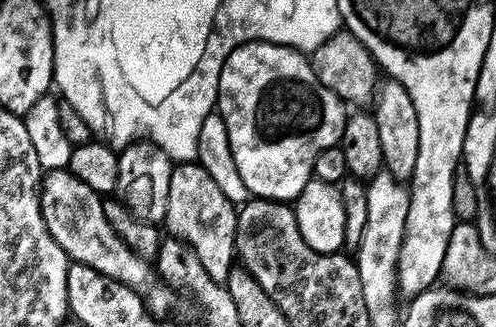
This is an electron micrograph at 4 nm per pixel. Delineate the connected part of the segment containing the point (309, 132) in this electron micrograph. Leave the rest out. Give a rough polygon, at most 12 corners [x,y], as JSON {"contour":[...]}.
{"contour":[[237,45],[216,112],[254,197],[297,201],[344,102],[307,54]]}

